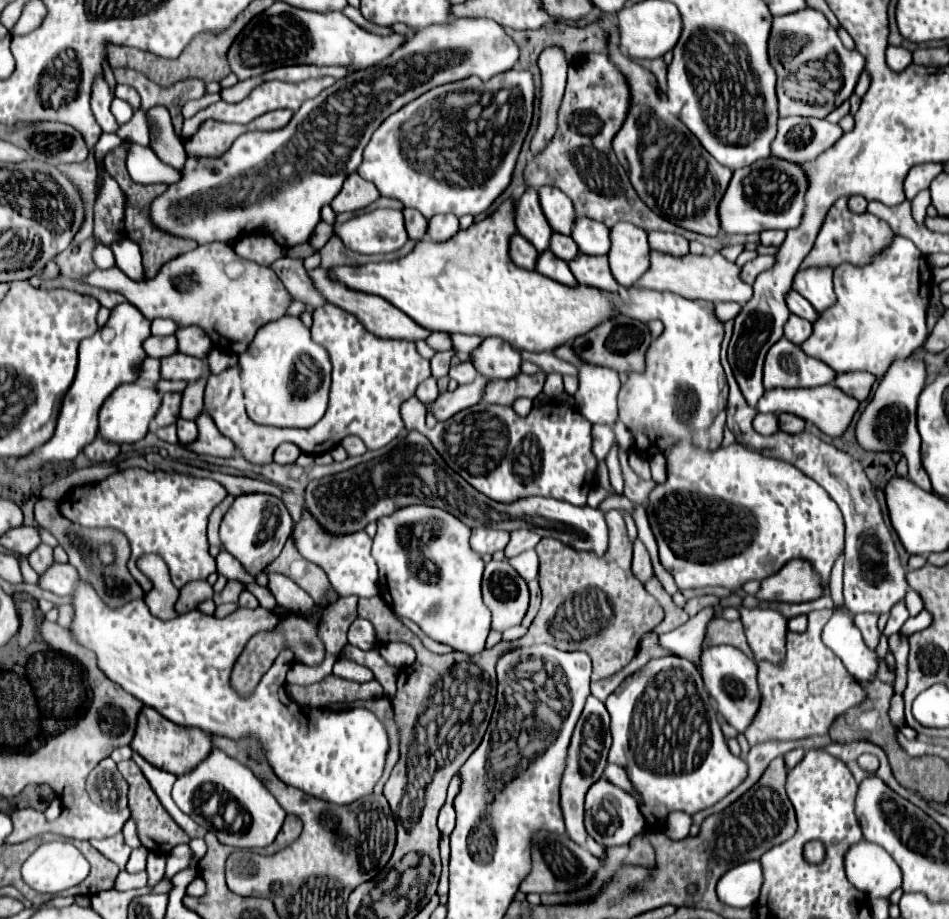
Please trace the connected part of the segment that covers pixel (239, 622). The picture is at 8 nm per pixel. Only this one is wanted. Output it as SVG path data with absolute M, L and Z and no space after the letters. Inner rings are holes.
M80 586L72 592L72 608L74 616L68 628L72 638L96 654L98 668L112 682L120 684L142 704L158 710L164 718L182 726L198 726L216 736L256 736L276 776L310 796L348 804L372 794L374 784L382 776L388 750L382 722L364 708L332 712L294 704L284 690L286 672L294 664L292 650L278 654L250 698L234 694L230 670L238 654L254 634L274 630L280 624L278 614L258 606L254 610L238 608L222 620L202 612L186 612L164 622L152 616L142 600L134 600L122 608L108 608L102 600L86 602Z

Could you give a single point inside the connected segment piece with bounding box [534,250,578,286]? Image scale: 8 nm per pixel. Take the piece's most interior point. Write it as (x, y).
(554, 268)

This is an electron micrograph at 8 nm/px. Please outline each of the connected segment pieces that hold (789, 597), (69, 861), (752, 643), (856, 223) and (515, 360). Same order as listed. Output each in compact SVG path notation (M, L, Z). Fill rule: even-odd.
M790 560L778 574L760 582L756 598L764 602L800 604L820 598L822 594L824 586L814 570L810 570L810 564L806 560Z
M46 842L40 844L22 864L22 878L24 882L42 894L58 894L80 884L90 872L90 864L82 856L82 852L70 842Z
M740 608L744 634L756 662L768 660L776 666L786 656L786 618L770 608Z
M840 198L828 212L826 216L826 222L822 224L820 228L820 234L814 242L814 248L810 250L808 258L804 258L800 270L804 268L826 268L826 266L838 266L842 262L848 262L848 264L854 264L854 266L868 266L874 262L876 256L880 256L894 240L894 232L892 228L876 218L874 214L870 212L864 212L864 214L854 214L848 210L848 200L846 198Z
M482 338L470 354L474 368L486 378L514 378L520 372L520 352L506 344L502 338Z

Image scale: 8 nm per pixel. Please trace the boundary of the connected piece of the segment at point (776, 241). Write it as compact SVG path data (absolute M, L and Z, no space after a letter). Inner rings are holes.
M764 230L760 234L760 242L764 246L780 246L784 242L784 236L786 236L786 232L782 232L782 230Z

